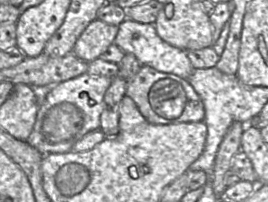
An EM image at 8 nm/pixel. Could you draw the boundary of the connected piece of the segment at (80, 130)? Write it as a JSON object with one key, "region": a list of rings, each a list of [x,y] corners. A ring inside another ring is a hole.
{"region":[[[85,73],[52,87],[38,110],[33,130],[26,142],[43,156],[70,152],[74,144],[87,133],[100,129],[104,95],[111,82],[111,77]]]}

